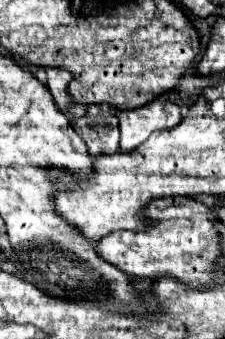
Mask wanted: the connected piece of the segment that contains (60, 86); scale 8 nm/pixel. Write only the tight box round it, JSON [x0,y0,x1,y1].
[46,68,86,118]

